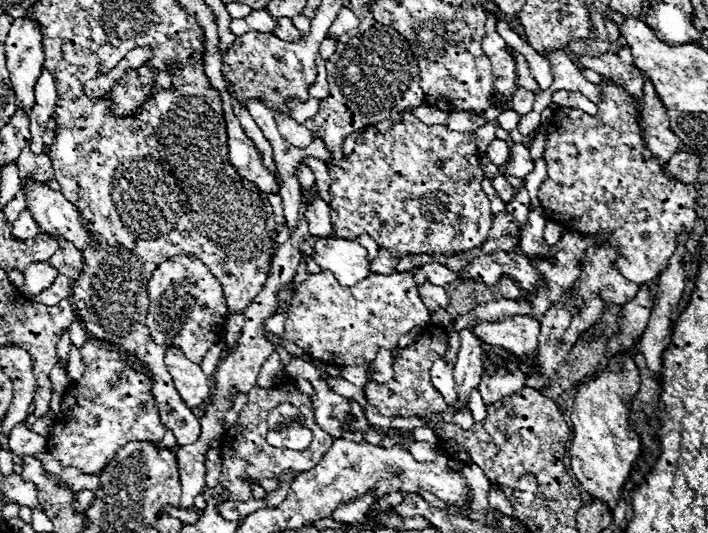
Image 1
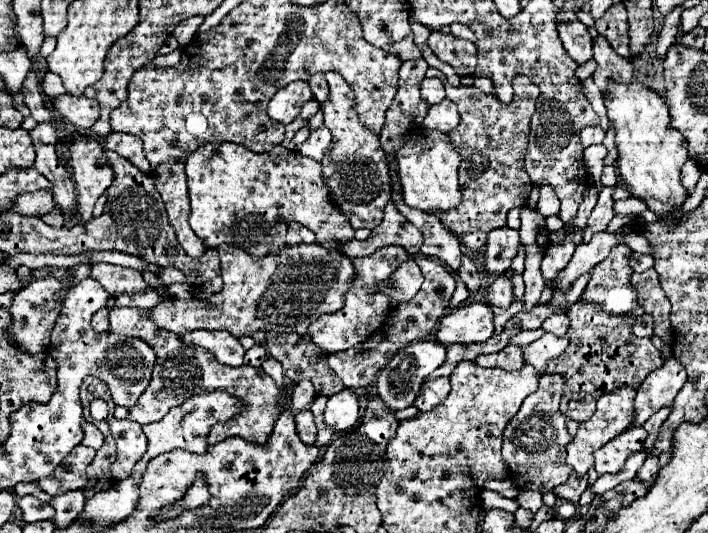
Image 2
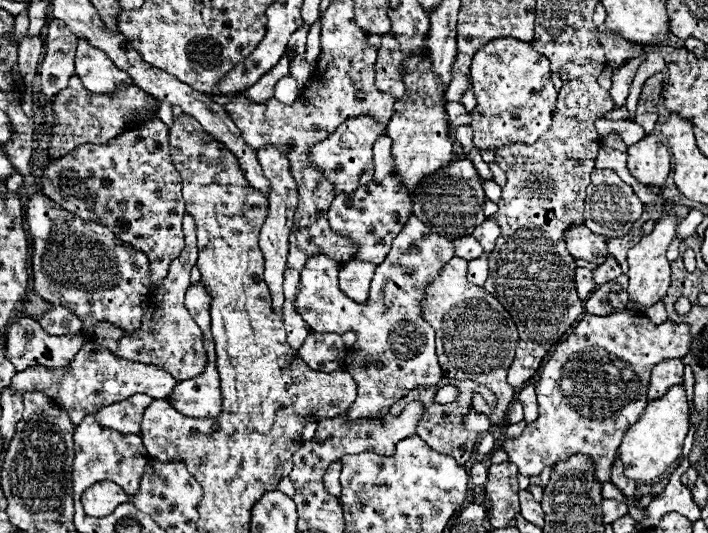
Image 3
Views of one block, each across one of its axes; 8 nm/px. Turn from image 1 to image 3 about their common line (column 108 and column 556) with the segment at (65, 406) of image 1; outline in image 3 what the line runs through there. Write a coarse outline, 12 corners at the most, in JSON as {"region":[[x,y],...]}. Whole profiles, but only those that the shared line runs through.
{"region":[[584,314],[502,448],[520,474],[576,452],[608,482],[688,324]]}

